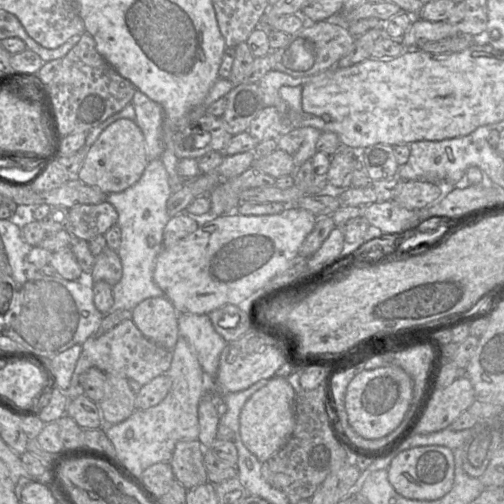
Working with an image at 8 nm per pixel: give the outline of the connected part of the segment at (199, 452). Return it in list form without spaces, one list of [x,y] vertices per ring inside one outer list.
[[[198,439],[178,442],[169,463],[175,480],[187,490],[208,482],[204,447]]]

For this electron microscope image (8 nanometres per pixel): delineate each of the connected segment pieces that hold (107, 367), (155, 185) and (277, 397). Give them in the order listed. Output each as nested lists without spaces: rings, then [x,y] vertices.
[[[126,319],[119,323],[117,326],[109,330],[108,332],[100,336],[92,336],[87,339],[82,344],[82,351],[76,363],[74,372],[72,374],[70,385],[65,391],[69,399],[74,399],[78,396],[84,395],[84,387],[82,386],[82,376],[85,372],[91,368],[95,367],[105,373],[113,373],[118,376],[125,377],[127,379],[133,379],[137,381],[140,385],[145,385],[149,383],[155,377],[166,373],[172,363],[173,352],[163,348],[154,342],[147,339],[140,330],[136,327],[131,319]]]
[[[160,158],[149,161],[141,178],[131,187],[107,195],[105,202],[112,204],[117,213],[117,225],[121,229],[121,244],[117,253],[122,262],[123,274],[120,281],[112,286],[113,309],[132,311],[141,301],[162,297],[164,292],[153,280],[155,262],[163,249],[164,228],[170,216],[167,200],[172,194],[169,176]]]
[[[274,375],[268,379],[268,384],[247,400],[240,413],[241,440],[261,463],[267,461],[288,442],[295,427],[295,390],[285,377]]]

